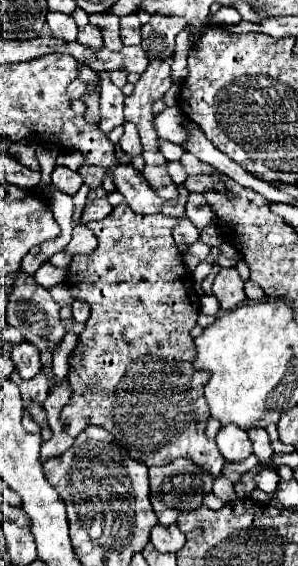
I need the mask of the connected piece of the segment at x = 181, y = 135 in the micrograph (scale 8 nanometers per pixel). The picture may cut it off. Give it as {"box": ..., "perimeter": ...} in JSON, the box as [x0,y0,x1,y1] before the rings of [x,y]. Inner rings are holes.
{"box":[155,106,187,146],"perimeter":[[[179,106],[165,108],[159,116],[155,116],[155,130],[159,138],[169,140],[173,144],[183,146],[187,142],[187,132],[183,128],[183,112]]]}

